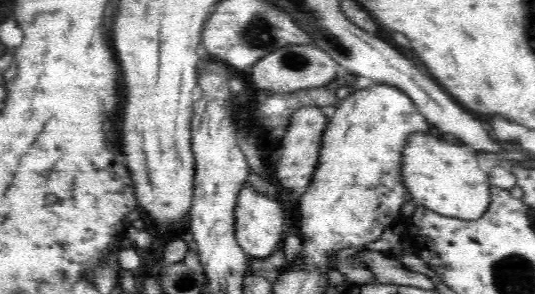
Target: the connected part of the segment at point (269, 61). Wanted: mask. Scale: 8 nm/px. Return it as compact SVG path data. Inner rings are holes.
M306 43L305 45L285 45L273 53L266 54L252 65L251 79L259 89L271 93L292 93L305 89L316 89L331 83L338 77L341 67L330 59L321 49Z

